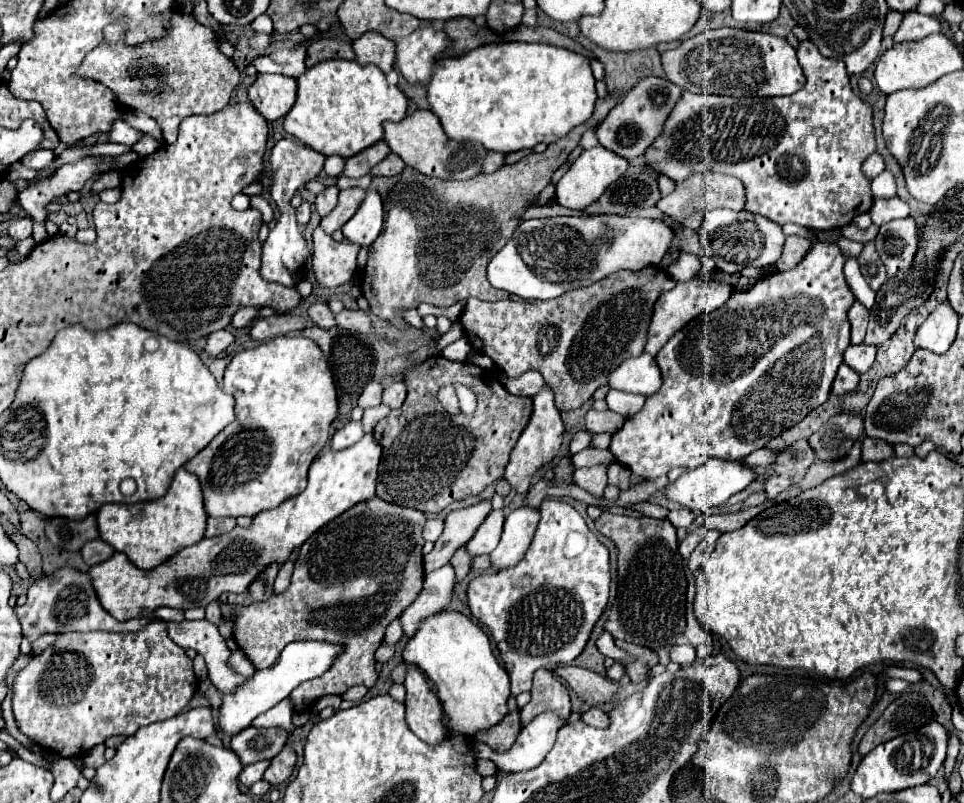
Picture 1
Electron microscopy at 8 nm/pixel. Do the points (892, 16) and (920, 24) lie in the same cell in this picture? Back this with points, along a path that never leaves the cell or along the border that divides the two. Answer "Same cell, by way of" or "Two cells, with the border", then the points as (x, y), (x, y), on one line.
Two cells, with the border (893, 36), (897, 32), (897, 29), (899, 29), (899, 27), (901, 26), (904, 14)

